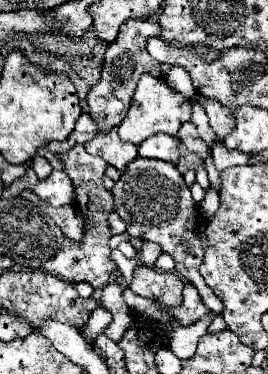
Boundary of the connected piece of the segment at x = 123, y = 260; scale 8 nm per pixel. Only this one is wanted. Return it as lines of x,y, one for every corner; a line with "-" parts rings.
118,249
111,252
110,258
118,264
120,272
124,272
124,279
127,283
127,288
132,281
134,268
138,263
138,259
127,259

